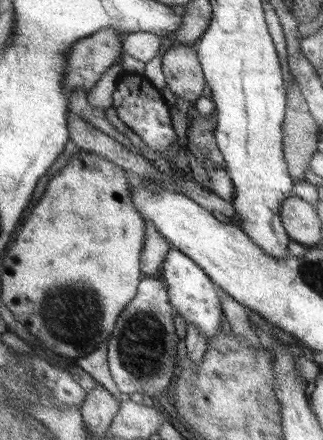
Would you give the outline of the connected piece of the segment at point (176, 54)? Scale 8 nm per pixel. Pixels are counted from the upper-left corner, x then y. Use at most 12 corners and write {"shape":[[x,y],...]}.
{"shape":[[190,45],[162,56],[170,91],[191,103],[205,93],[201,59]]}

